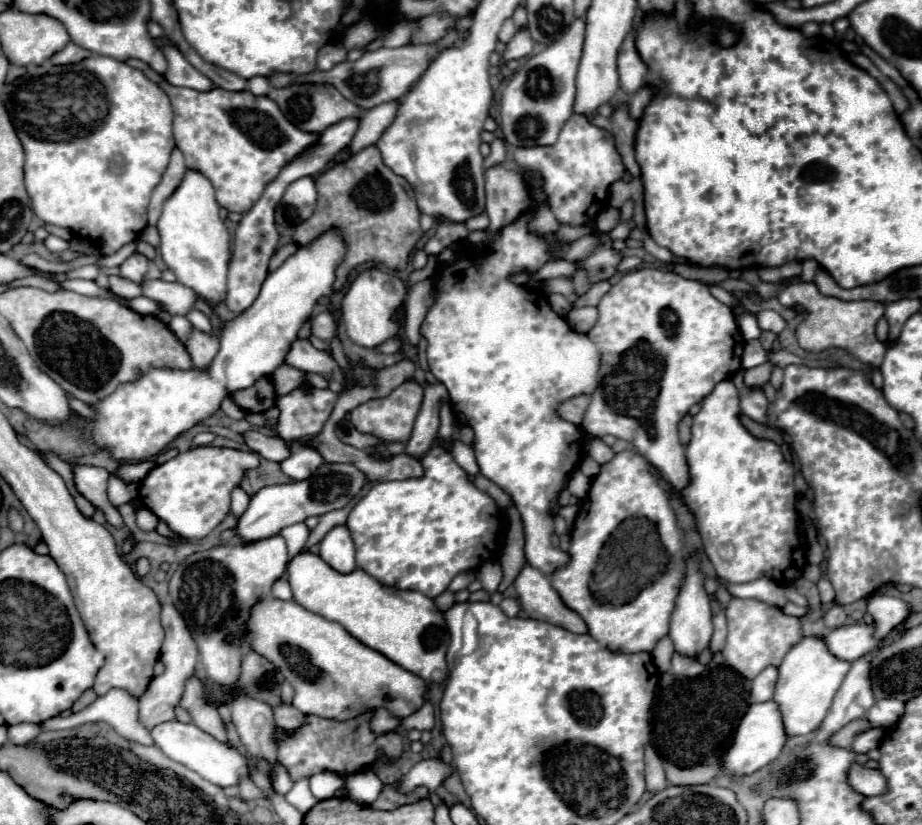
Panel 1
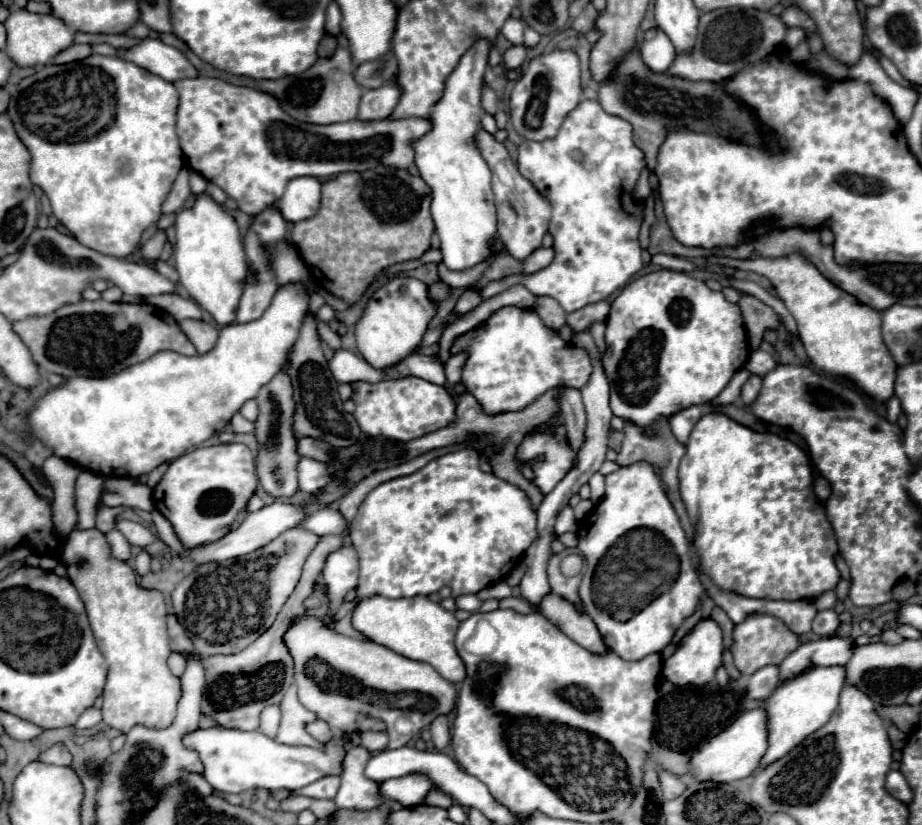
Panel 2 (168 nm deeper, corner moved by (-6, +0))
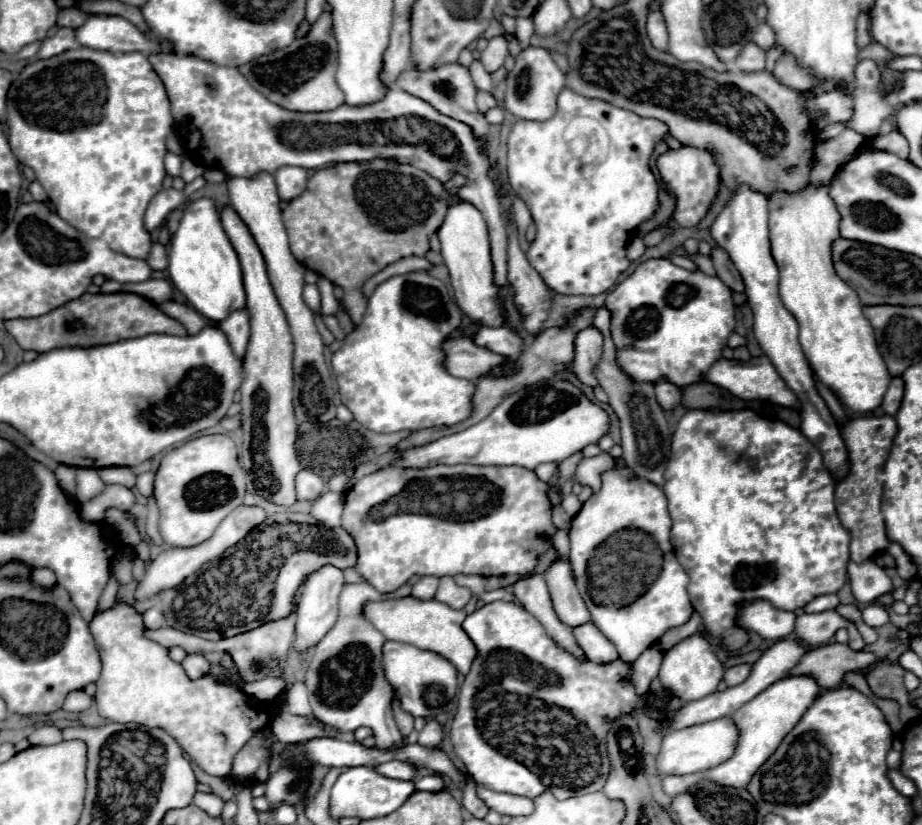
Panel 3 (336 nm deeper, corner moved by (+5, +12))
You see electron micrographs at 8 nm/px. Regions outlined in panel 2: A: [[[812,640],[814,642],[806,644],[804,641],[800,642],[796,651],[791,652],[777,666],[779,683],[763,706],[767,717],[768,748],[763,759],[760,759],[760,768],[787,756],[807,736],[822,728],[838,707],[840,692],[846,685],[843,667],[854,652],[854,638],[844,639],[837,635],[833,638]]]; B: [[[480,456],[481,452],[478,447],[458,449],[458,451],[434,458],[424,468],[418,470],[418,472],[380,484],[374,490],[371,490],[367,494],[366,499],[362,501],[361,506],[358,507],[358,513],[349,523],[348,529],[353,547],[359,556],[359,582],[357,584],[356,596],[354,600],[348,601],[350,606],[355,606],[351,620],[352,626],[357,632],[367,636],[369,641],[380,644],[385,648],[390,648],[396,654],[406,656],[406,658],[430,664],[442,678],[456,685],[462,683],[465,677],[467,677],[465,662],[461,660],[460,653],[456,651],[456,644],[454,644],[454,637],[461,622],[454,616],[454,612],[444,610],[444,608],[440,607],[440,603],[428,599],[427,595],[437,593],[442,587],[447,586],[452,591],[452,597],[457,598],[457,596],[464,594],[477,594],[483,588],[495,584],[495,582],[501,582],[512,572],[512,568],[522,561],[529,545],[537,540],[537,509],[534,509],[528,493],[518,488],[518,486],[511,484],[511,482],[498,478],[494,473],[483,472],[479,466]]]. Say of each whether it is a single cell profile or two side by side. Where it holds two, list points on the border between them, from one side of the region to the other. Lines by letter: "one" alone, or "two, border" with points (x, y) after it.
A: two, border (842, 667), (840, 665), (813, 666), (791, 677), (777, 687)
B: two, border (426, 596), (413, 595), (390, 598), (383, 595), (374, 595), (360, 599), (354, 605)

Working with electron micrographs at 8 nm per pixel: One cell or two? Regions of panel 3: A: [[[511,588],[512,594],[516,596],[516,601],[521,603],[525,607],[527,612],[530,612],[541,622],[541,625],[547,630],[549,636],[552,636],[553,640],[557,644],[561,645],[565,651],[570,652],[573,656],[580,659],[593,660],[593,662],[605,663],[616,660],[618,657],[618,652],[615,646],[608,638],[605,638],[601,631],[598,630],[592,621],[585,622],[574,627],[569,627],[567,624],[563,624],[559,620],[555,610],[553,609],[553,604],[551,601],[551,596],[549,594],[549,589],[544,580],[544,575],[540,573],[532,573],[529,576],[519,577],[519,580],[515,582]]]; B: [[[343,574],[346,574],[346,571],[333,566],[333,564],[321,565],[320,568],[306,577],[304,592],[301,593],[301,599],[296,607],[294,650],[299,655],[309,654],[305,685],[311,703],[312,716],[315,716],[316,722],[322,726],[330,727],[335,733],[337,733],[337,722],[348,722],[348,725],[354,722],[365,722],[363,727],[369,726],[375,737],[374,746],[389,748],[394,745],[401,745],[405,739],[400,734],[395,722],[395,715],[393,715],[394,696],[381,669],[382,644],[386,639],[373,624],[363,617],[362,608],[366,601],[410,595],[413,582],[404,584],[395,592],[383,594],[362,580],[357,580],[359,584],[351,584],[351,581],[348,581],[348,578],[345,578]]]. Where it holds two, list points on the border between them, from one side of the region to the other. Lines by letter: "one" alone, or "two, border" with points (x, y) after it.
A: two, border (572, 627), (572, 636), (586, 658)
B: two, border (347, 580), (342, 585), (338, 595), (337, 617), (334, 623), (307, 652)

